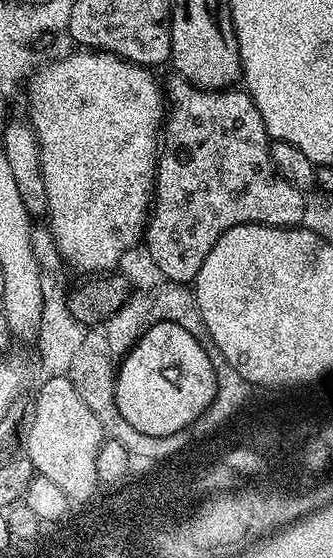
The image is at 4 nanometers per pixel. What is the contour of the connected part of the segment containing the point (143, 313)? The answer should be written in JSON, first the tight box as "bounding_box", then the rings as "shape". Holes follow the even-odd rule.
{"bounding_box":[72,280,224,381],"shape":[[[166,280],[161,283],[158,286],[131,293],[124,306],[120,310],[116,310],[116,314],[112,314],[112,318],[108,318],[102,324],[93,325],[87,331],[84,346],[76,354],[76,358],[72,358],[72,372],[79,381],[104,380],[104,376],[106,376],[104,372],[92,374],[90,370],[98,370],[98,368],[88,368],[88,366],[106,366],[104,360],[108,358],[108,350],[112,350],[112,362],[118,368],[124,357],[134,349],[134,343],[148,329],[160,322],[172,322],[176,326],[184,326],[184,330],[188,330],[188,334],[192,334],[192,338],[196,338],[196,342],[202,344],[202,348],[208,356],[214,356],[214,360],[222,360],[224,353],[220,350],[220,346],[216,346],[216,342],[204,322],[204,314],[200,314],[193,289],[174,281]],[[122,348],[124,348],[124,354],[120,354]]]}

